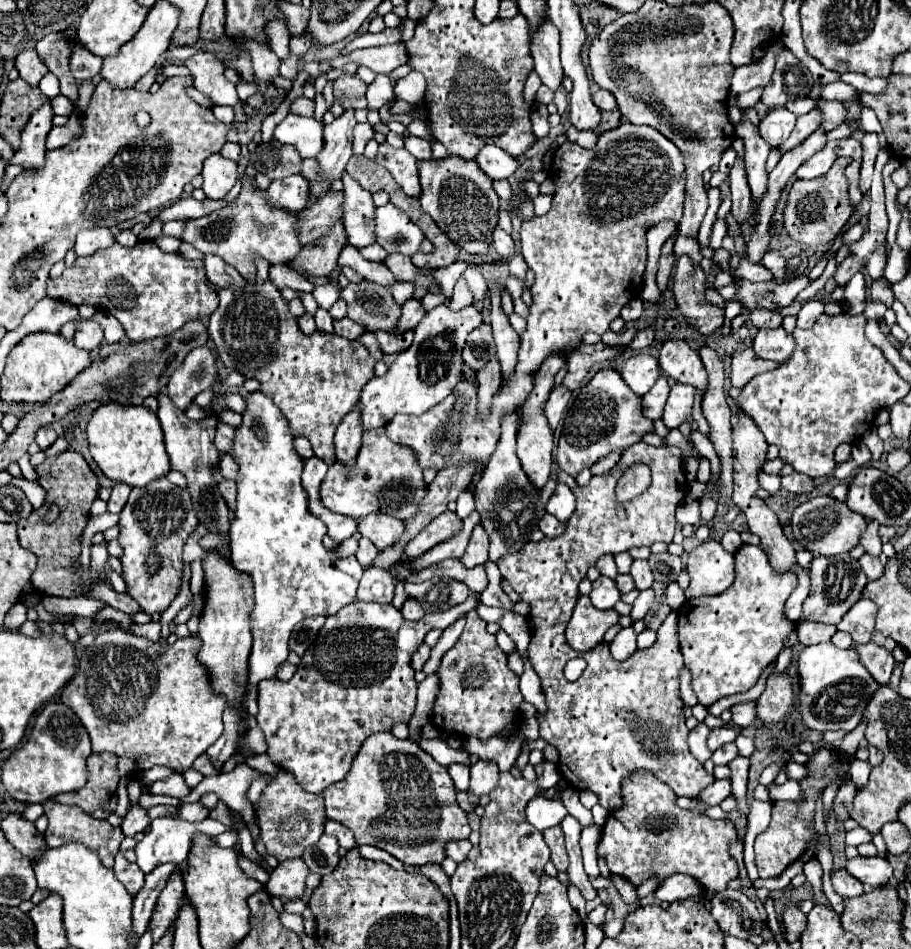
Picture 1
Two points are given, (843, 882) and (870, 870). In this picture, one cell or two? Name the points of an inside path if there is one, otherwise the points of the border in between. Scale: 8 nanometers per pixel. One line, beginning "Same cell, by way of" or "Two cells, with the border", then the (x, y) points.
Two cells, with the border (846, 867), (846, 870), (852, 876), (855, 876), (867, 887)

